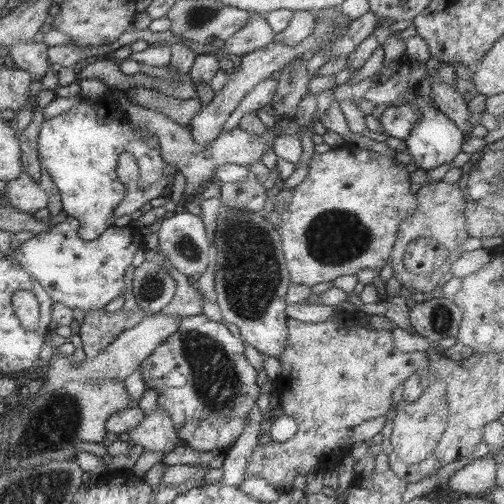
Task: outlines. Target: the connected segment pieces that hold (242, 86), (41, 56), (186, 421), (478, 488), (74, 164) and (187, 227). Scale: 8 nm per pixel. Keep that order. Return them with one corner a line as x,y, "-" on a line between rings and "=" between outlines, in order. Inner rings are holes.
310,35
295,45
285,45
280,41
272,41
264,48
241,55
240,65
237,68
234,65
232,74
226,75
226,83
222,90
216,91
214,99
208,105
202,107
200,112
192,118
190,135
193,141
200,146
208,146
211,142
214,142
224,130
224,123
230,118
231,112
239,105
241,98
248,94
248,91
268,79
273,72
284,68
291,60
302,57
309,49
315,50
319,44
321,44
321,40
316,35
=
15,42
9,47
10,55
18,69
30,73
38,81
49,72
48,46
41,42
=
204,314
182,317
178,332
166,338
154,352
142,363
141,376
148,389
153,389
160,406
171,410
170,419
177,436
187,447
198,452
208,452
209,449
225,448
236,442
246,431
246,424
256,408
255,400
260,392
256,383
258,372
245,358
245,343
236,338
232,332
220,322
208,320
=
490,456
474,460
450,476
448,486
456,492
463,492
463,495
483,496
497,486
496,465
=
111,94
94,99
82,99
75,107
61,112
58,116
44,119
38,135
38,154
41,168
50,175
58,187
64,212
68,217
79,220
78,234
84,240
97,239
107,228
112,226
110,214
126,196
126,186
118,180
116,164
122,152
130,152
139,166
139,188
146,188
163,177
165,160
160,149
155,149
142,138
136,136
133,128
140,128
132,123
129,114
122,111
121,97
=
187,212
172,213
163,219
158,232
158,250
164,251
169,256
169,262
174,268
186,277
195,274
206,274
209,262
212,261
212,250
210,249
210,239
204,228
202,216

